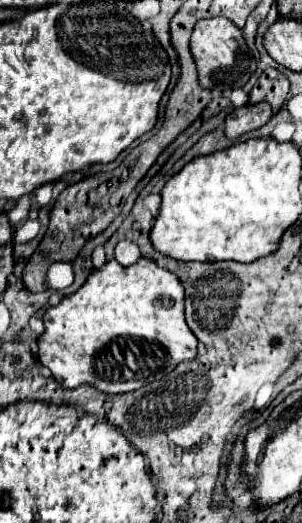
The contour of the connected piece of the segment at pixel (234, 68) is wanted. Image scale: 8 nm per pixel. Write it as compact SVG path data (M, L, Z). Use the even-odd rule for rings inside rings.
M216 16L196 22L190 44L192 44L192 58L198 70L198 82L202 88L220 90L220 92L242 88L250 80L252 72L256 70L256 60L250 48L246 46L242 30L228 18Z

